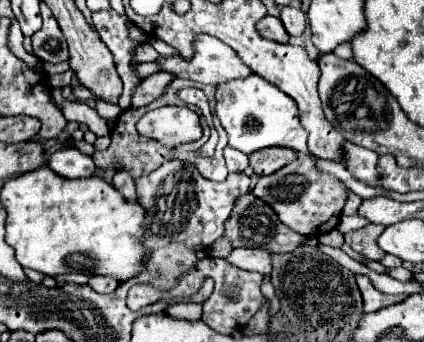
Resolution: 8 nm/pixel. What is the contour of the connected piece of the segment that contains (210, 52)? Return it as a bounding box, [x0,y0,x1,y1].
[158,35,252,83]

